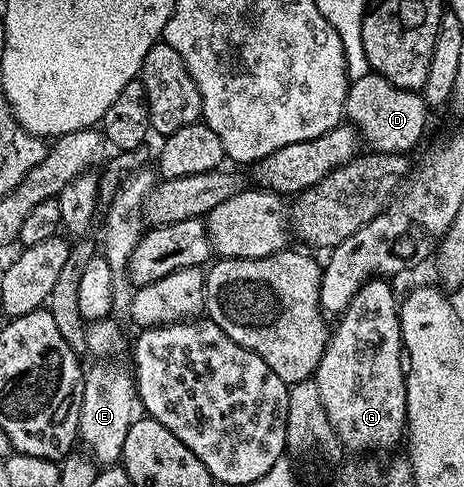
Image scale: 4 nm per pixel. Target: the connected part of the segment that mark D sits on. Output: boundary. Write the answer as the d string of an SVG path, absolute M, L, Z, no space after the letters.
M371 73L367 77L352 80L349 84L344 118L356 127L358 135L368 146L369 143L373 146L370 148L374 152L409 153L420 141L429 115L431 111L425 105L424 95L399 89L399 85L391 85L391 81L387 81L387 77L382 75Z

